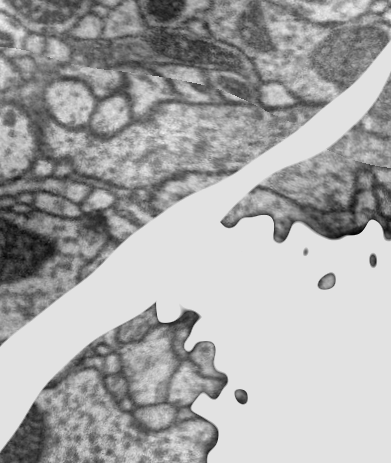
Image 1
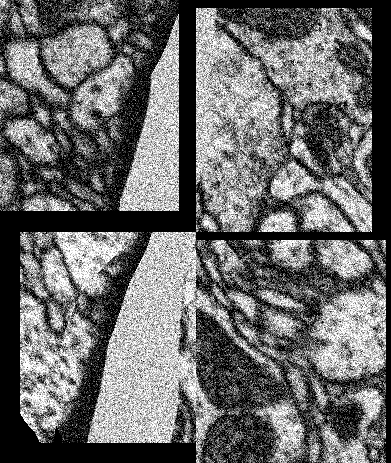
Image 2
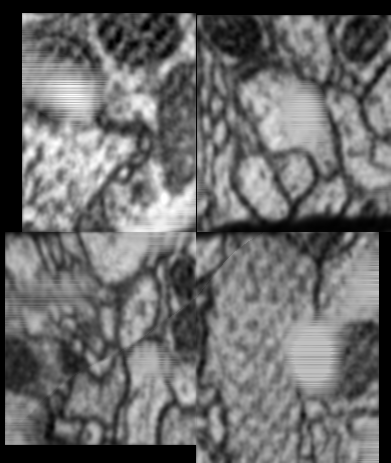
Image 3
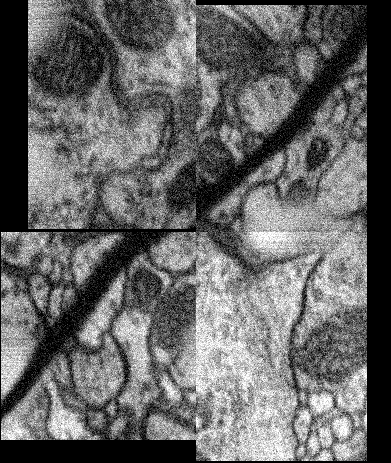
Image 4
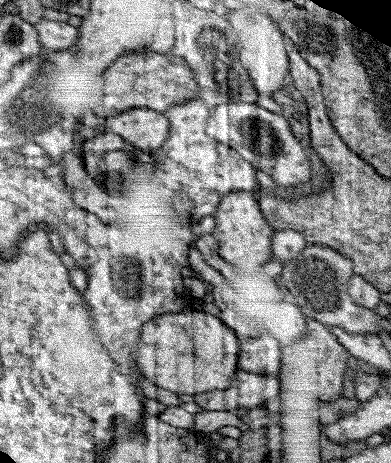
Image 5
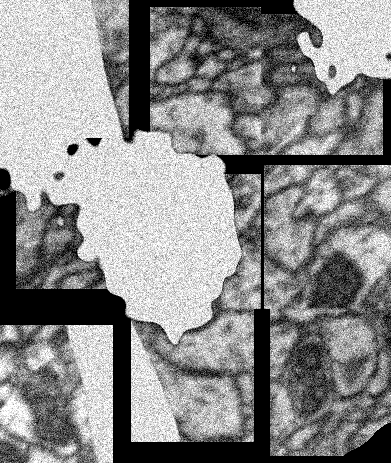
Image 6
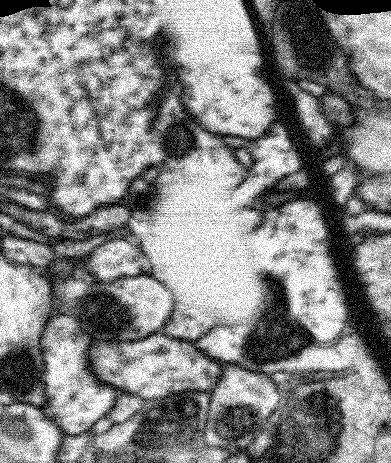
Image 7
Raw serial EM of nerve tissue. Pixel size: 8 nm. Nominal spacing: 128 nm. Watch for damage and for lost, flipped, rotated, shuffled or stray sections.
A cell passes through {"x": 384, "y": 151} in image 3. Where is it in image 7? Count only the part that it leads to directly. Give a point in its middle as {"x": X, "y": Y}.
{"x": 127, "y": 404}

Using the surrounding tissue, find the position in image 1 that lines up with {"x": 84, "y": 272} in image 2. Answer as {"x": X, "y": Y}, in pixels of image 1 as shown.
{"x": 203, "y": 366}

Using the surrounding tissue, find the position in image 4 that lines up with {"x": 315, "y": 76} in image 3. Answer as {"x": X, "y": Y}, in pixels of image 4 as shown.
{"x": 294, "y": 65}

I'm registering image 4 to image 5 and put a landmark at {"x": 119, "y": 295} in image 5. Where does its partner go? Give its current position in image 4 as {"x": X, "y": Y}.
{"x": 158, "y": 209}

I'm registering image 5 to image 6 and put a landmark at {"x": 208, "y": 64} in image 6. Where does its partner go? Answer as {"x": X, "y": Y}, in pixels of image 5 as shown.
{"x": 217, "y": 421}

